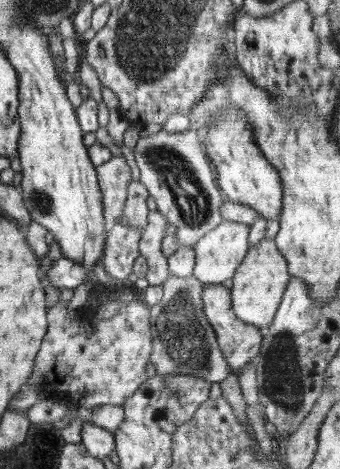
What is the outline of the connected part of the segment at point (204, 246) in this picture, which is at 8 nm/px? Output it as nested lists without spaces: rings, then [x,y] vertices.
[[[222,220],[216,228],[207,232],[195,245],[195,267],[193,276],[203,284],[220,284],[232,279],[251,247],[248,242],[248,224],[238,224],[232,220]]]

